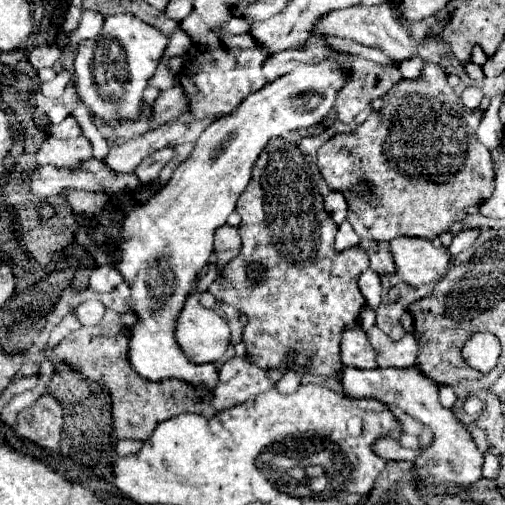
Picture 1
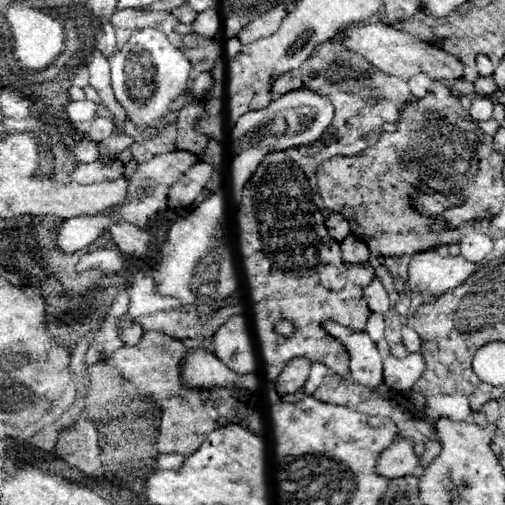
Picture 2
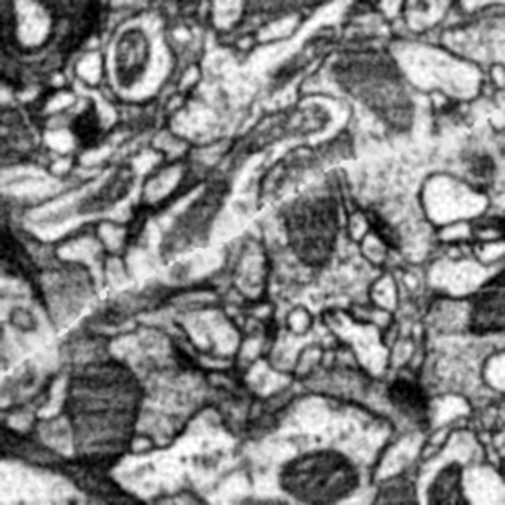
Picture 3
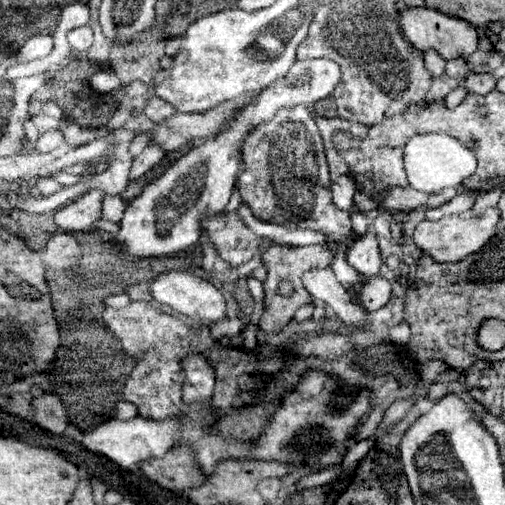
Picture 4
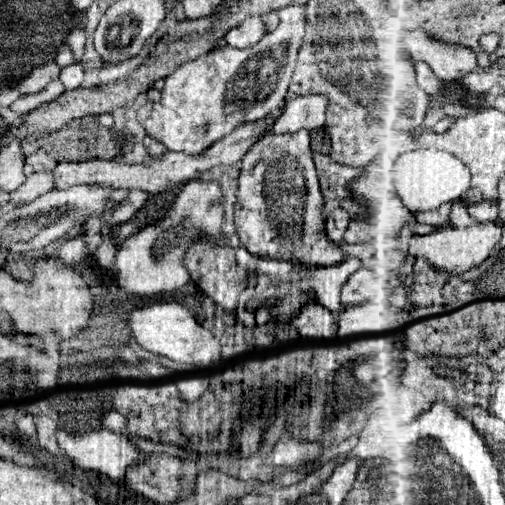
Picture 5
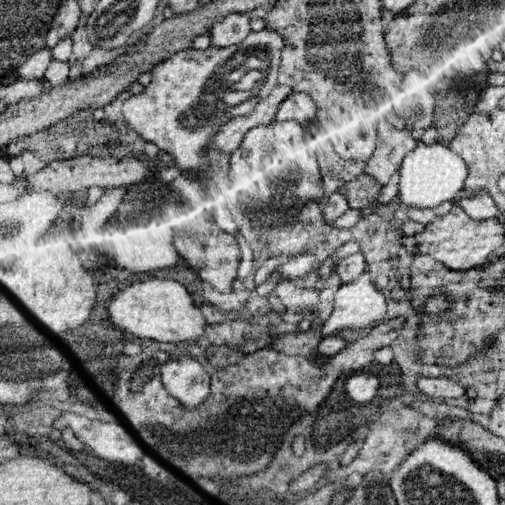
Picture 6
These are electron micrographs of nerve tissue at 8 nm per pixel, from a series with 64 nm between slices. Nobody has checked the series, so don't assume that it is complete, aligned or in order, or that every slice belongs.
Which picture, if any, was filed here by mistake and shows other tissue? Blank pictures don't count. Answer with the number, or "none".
none

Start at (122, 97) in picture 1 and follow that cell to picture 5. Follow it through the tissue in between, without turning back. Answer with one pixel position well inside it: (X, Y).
(120, 33)

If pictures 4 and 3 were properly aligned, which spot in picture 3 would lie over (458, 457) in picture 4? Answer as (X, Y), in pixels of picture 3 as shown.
(468, 493)

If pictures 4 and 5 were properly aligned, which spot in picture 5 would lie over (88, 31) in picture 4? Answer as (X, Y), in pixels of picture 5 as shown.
(79, 67)

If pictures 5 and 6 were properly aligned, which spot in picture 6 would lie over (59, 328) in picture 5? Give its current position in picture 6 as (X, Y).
(50, 318)

